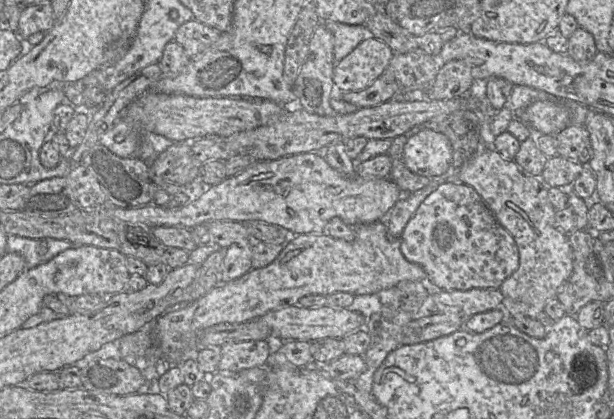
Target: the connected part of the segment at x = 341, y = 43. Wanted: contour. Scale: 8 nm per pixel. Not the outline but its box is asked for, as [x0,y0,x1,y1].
[320,19,369,62]

